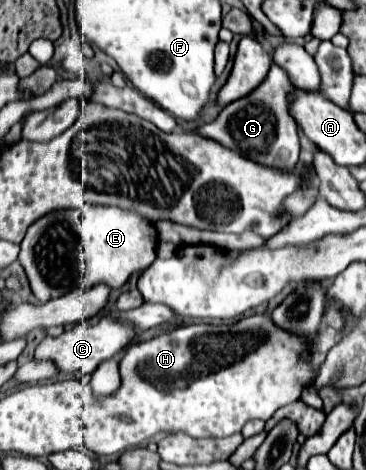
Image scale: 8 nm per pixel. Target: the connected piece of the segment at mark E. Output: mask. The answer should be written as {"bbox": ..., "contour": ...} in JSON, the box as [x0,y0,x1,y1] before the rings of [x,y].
{"bbox":[19,205,157,303],"contour":[[[85,205],[83,209],[65,209],[59,213],[49,213],[41,217],[27,229],[27,235],[21,243],[19,263],[25,269],[29,287],[33,295],[47,303],[55,297],[61,297],[77,287],[89,287],[97,283],[109,283],[113,289],[125,285],[131,273],[147,269],[155,259],[155,245],[157,245],[157,231],[151,221],[139,217],[137,213],[127,213],[123,209],[105,207],[105,205]]]}

